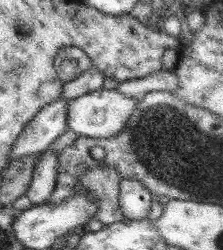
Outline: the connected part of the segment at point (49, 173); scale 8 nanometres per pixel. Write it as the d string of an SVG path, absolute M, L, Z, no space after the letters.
M43 152L36 158L34 170L31 173L30 184L24 193L31 203L41 204L49 197L56 184L58 175L57 153Z

